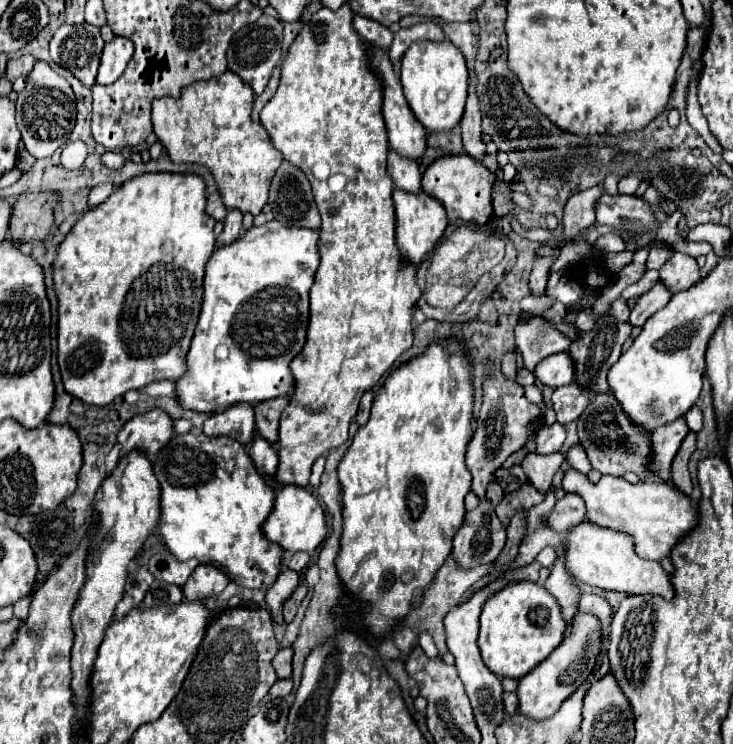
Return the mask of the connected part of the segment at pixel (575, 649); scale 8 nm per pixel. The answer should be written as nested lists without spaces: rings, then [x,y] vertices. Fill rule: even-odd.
[[[577,614],[573,626],[567,630],[565,640],[557,646],[557,650],[549,654],[549,658],[543,660],[537,668],[533,668],[533,672],[519,680],[519,712],[523,716],[529,716],[531,720],[549,720],[549,716],[553,716],[559,710],[563,700],[569,698],[579,688],[579,684],[583,684],[591,674],[599,652],[599,644],[601,640],[597,620],[593,620],[593,616]]]

